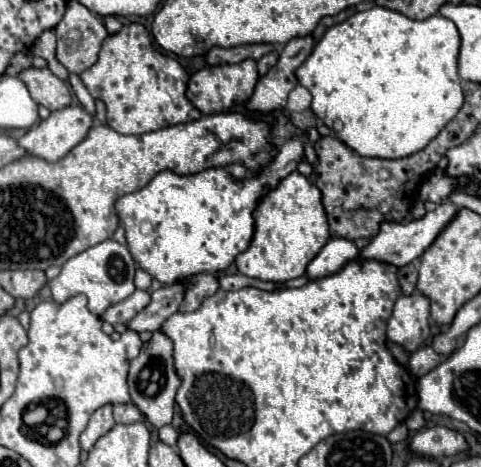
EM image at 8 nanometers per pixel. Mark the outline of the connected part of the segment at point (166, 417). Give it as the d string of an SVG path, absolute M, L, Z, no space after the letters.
M155 330L153 338L143 344L139 356L131 360L127 384L129 384L131 400L143 412L147 422L151 422L155 428L171 424L171 418L175 412L175 392L181 384L181 378L173 366L173 342L161 330Z

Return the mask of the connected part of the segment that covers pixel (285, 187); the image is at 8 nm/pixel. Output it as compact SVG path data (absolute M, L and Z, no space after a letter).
M291 172L279 182L279 188L271 188L269 194L261 198L255 210L257 238L251 240L247 252L241 252L235 258L239 272L269 282L285 282L303 276L307 264L329 240L329 224L321 204L319 188L303 174Z

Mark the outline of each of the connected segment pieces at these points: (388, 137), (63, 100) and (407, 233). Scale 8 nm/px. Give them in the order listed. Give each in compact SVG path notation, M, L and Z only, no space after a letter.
M373 6L331 26L309 54L309 60L297 68L297 80L311 92L311 110L315 116L329 128L333 120L343 122L339 138L349 148L357 150L357 154L369 158L405 158L423 150L463 106L457 56L457 26L441 14L427 20L411 20L395 10Z
M27 68L19 74L19 78L27 84L31 98L49 108L49 110L61 110L71 104L71 90L69 84L59 80L49 68Z
M445 202L445 204L439 204L435 210L427 212L423 218L409 220L405 224L401 224L401 222L381 222L377 236L373 236L369 240L369 244L359 250L359 254L365 256L365 258L389 262L389 264L401 268L401 266L413 262L415 258L419 258L433 244L433 240L437 238L437 234L453 220L455 212L457 212L457 206L453 206L451 202Z

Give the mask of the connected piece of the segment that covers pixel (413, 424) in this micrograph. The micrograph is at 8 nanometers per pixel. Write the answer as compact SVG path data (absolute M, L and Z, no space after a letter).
M417 408L417 410L413 410L411 412L411 416L405 420L405 424L407 424L407 428L409 428L410 432L417 432L423 428L423 424L425 424L425 420L423 420L423 412Z

